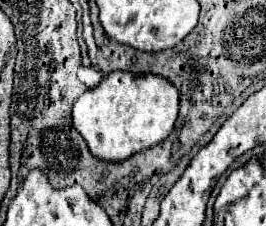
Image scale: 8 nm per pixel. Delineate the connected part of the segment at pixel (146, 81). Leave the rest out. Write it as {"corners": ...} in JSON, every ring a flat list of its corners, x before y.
{"corners":[[111,72,75,100,73,126,85,138,93,156,119,162,165,140,175,126,177,112,179,90,163,76]]}

